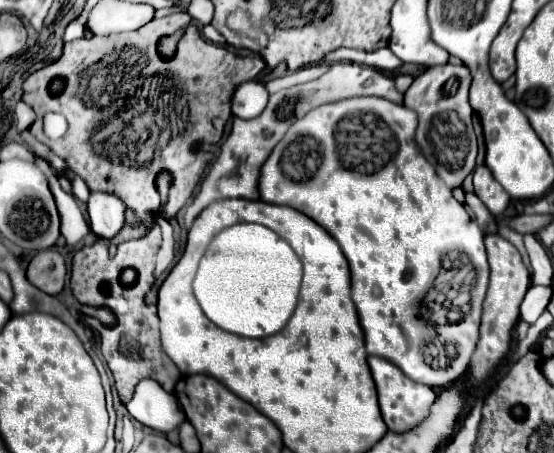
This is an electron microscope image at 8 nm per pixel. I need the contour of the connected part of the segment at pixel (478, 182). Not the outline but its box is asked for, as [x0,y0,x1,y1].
[473,166,509,216]

